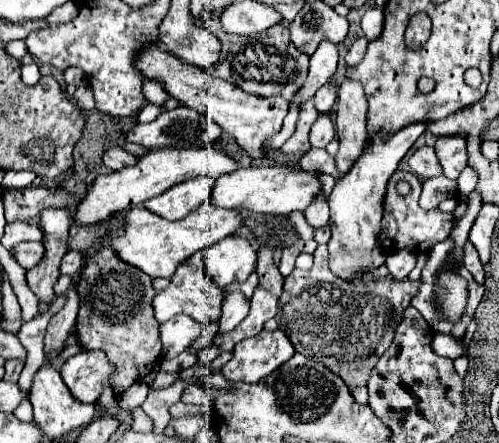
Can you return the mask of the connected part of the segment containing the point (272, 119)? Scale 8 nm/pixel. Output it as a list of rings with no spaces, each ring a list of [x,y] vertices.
[[[152,44],[144,48],[138,54],[138,70],[146,78],[156,78],[160,80],[168,94],[176,100],[180,100],[184,106],[194,108],[196,112],[204,115],[207,120],[216,122],[224,132],[228,132],[252,158],[262,158],[264,156],[264,140],[274,136],[288,112],[288,100],[282,96],[254,96],[250,92],[242,92],[242,88],[230,84],[228,80],[210,76],[204,68],[194,68],[194,64],[186,64],[178,60],[176,56],[166,54],[158,44]]]

